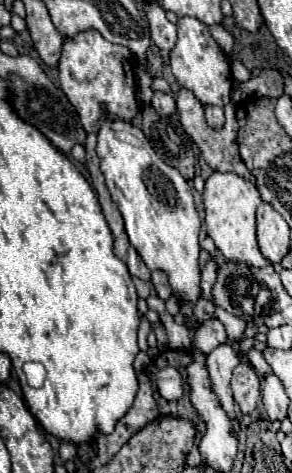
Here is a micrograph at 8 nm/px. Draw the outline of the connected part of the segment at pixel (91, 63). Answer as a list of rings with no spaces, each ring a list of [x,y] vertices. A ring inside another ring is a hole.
[[[85,30],[73,38],[63,38],[57,70],[61,90],[79,112],[79,120],[87,132],[97,132],[105,120],[131,122],[139,112],[133,54],[125,46],[107,42],[97,30]]]

